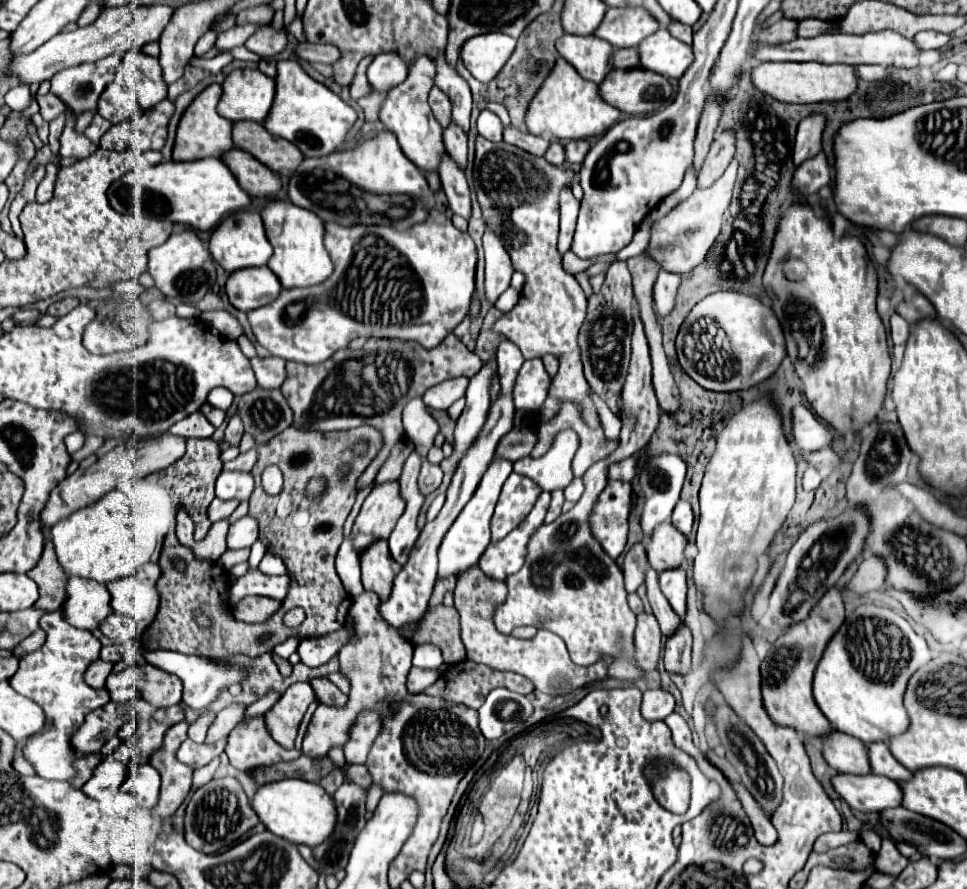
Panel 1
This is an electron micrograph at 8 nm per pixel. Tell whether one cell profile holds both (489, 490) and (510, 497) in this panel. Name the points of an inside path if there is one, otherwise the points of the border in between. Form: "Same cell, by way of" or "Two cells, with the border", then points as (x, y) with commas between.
Two cells, with the border (491, 542), (491, 518), (494, 514), (495, 506), (497, 505), (502, 487), (504, 486), (506, 479), (508, 479), (508, 477), (513, 472)

